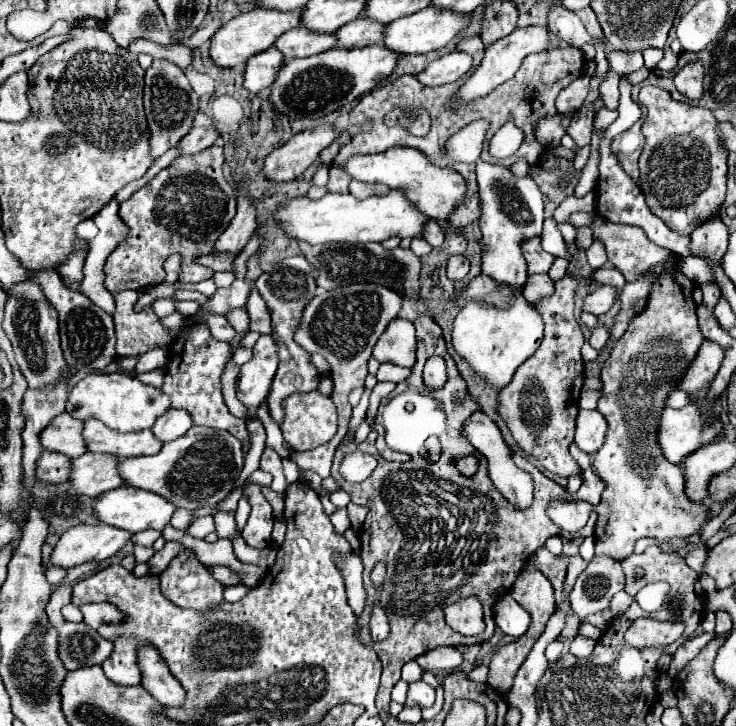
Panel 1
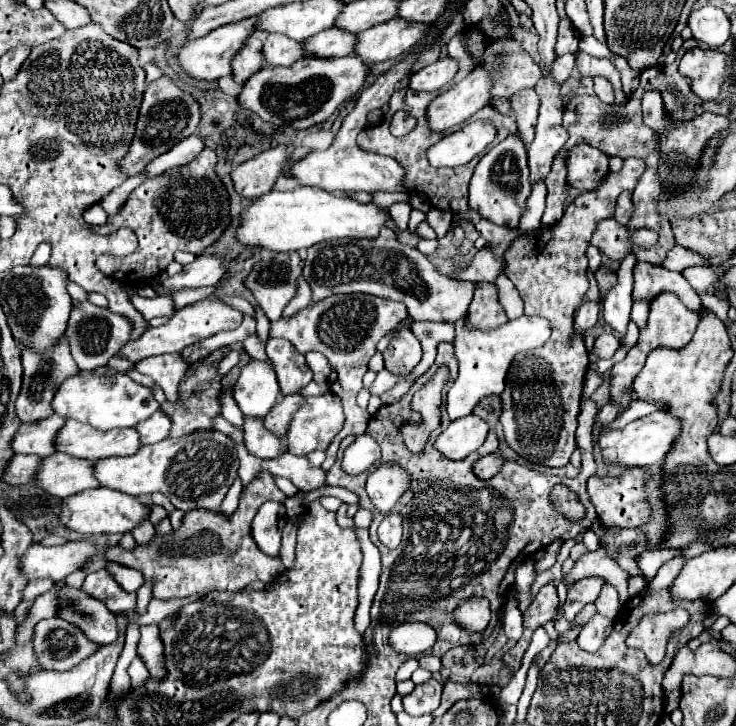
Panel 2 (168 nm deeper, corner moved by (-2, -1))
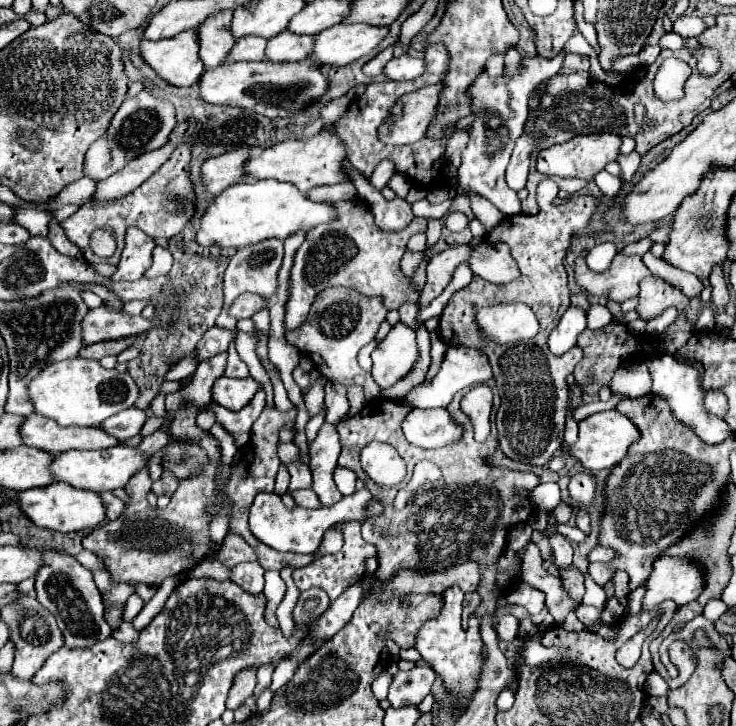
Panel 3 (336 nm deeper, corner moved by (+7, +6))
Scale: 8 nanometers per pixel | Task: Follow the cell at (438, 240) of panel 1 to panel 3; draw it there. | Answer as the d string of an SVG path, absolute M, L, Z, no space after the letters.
M350 168L352 170L352 182L358 190L358 196L368 200L370 206L372 206L372 214L376 216L376 224L382 228L382 230L390 230L390 232L396 232L396 230L404 230L406 224L410 224L414 220L414 214L412 214L412 208L406 200L402 198L394 198L394 200L384 200L384 196L374 190L368 182L368 178L364 178L358 170Z

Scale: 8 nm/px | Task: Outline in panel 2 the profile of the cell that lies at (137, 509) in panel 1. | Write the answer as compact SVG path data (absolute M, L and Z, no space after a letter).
M107 487L87 489L87 491L81 491L79 495L69 495L67 499L61 501L61 511L59 511L59 519L67 529L77 531L87 537L89 535L103 535L103 533L133 531L139 525L139 521L147 515L149 515L149 509L137 497L107 489Z

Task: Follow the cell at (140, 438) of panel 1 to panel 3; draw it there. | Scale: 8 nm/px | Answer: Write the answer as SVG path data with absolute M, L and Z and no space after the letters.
M32 414L22 426L22 440L26 446L34 446L52 454L62 454L74 448L98 450L112 448L120 444L118 438L110 436L102 428L78 428L78 426L60 426L48 416Z

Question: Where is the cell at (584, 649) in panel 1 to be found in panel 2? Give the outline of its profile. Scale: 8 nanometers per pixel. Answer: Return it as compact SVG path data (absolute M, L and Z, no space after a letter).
M595 613L595 615L583 625L583 629L581 629L579 637L577 637L579 647L585 649L585 651L597 651L597 649L605 643L607 635L611 633L611 623L613 623L611 619L607 619L607 617L603 617L603 615Z

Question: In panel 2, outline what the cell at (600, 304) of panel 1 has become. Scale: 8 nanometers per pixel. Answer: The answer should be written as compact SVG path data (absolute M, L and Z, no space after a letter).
M585 301L575 319L573 319L573 329L575 329L575 335L583 335L587 329L591 329L595 323L597 323L597 317L599 317L599 307L597 303L593 301Z

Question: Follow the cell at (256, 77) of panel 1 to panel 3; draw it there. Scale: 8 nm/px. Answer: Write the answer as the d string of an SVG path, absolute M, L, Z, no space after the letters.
M220 12L218 16L206 20L206 24L198 26L200 56L206 68L218 68L226 62L236 42L230 24L232 24L232 12Z

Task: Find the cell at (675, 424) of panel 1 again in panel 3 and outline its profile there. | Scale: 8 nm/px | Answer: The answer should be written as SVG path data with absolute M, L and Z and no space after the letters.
M608 410L608 412L588 416L582 422L578 422L578 428L580 428L578 440L576 440L576 444L568 446L568 452L574 458L578 458L584 464L584 468L588 468L592 472L620 464L626 458L626 452L630 450L630 446L640 440L640 430L620 410Z

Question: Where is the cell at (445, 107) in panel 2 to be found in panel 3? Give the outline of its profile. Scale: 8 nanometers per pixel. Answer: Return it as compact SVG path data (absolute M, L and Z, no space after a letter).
M440 82L402 96L392 108L390 120L380 132L380 140L384 144L414 144L424 138L436 118L442 90L444 84Z

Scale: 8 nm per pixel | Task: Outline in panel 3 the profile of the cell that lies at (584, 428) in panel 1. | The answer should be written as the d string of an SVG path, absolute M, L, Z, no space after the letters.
M634 360L628 366L620 366L610 380L612 394L622 394L628 398L650 394L650 388L652 380L644 360Z

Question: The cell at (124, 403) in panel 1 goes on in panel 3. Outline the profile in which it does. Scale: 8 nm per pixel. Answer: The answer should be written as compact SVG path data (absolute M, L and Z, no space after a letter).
M82 356L46 366L30 382L30 400L36 412L54 418L62 426L98 426L106 418L132 408L138 396L140 390L128 372L108 370L98 360L86 360Z

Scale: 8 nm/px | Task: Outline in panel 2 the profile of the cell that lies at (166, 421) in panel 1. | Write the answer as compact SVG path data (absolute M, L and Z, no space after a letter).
M155 411L155 415L151 415L151 419L145 419L143 423L137 423L135 429L139 431L139 439L141 439L143 445L159 443L169 435L171 421L163 411Z

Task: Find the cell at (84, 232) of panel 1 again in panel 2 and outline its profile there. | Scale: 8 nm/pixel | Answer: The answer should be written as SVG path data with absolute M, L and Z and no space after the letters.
M139 173L139 175L135 175L135 177L129 177L125 183L121 183L119 187L115 187L115 191L111 191L109 195L105 195L99 203L101 203L101 207L111 215L111 213L115 213L121 205L123 205L123 201L127 201L127 195L135 189L135 187L139 187L143 183L143 175Z

